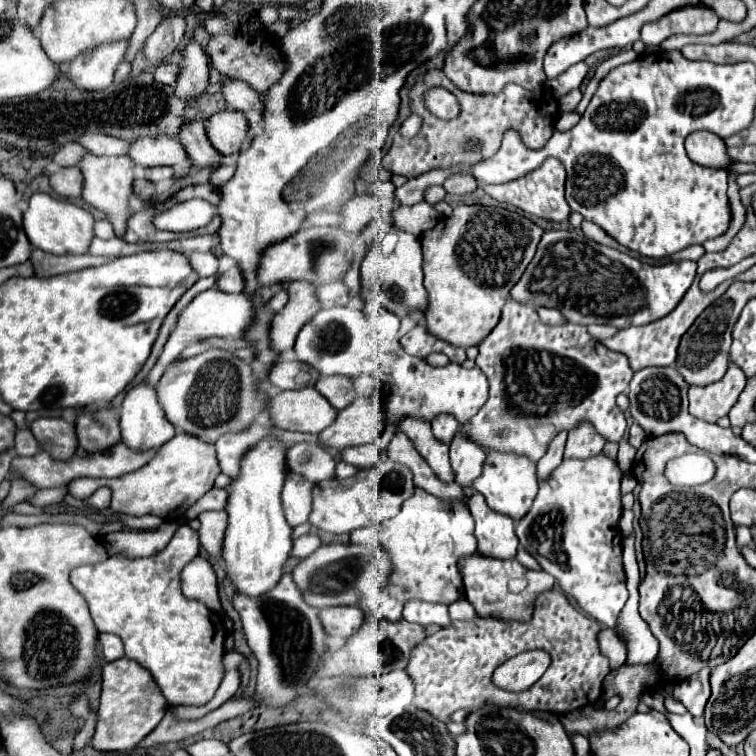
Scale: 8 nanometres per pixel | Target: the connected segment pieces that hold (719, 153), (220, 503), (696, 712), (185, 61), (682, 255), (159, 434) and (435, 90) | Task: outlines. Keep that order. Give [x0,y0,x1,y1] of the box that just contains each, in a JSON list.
[[685,131,729,167],[185,487,229,521],[673,667,711,721],[175,39,209,99],[669,245,705,261],[121,383,175,451],[425,87,459,119]]

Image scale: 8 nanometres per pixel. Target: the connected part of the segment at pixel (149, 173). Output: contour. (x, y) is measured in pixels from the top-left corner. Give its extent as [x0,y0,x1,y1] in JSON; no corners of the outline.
[145,167,173,183]

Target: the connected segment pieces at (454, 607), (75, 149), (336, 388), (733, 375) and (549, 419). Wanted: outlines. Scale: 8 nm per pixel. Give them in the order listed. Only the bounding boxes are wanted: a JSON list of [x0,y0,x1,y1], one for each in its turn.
[[449,599,475,621],[53,143,87,167],[315,377,355,411],[688,363,745,423],[463,301,633,461]]

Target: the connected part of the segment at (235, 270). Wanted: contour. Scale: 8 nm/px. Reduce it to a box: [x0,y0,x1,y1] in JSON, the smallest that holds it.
[217,267,245,293]

